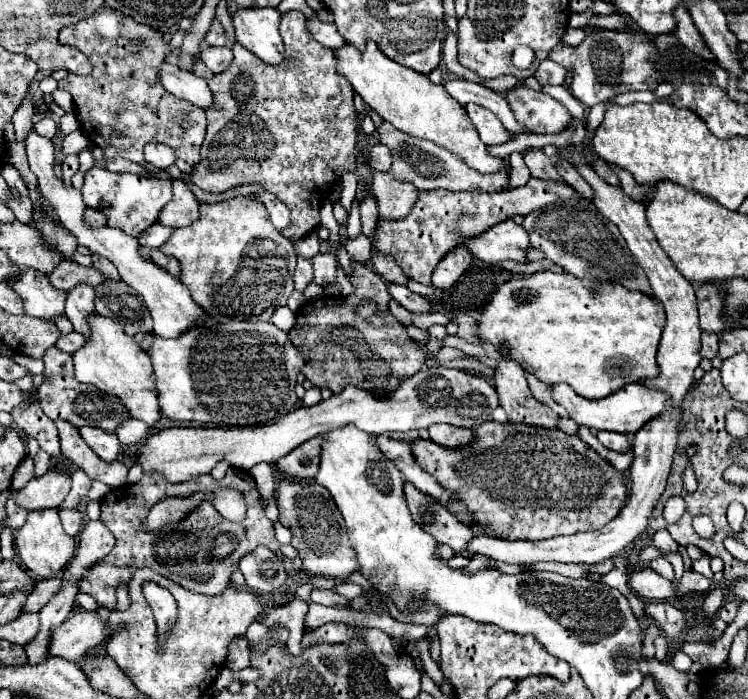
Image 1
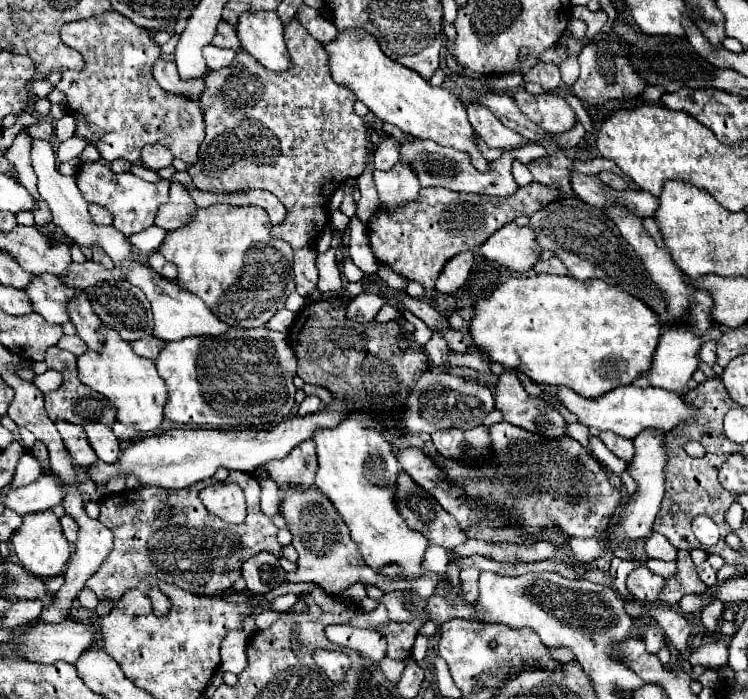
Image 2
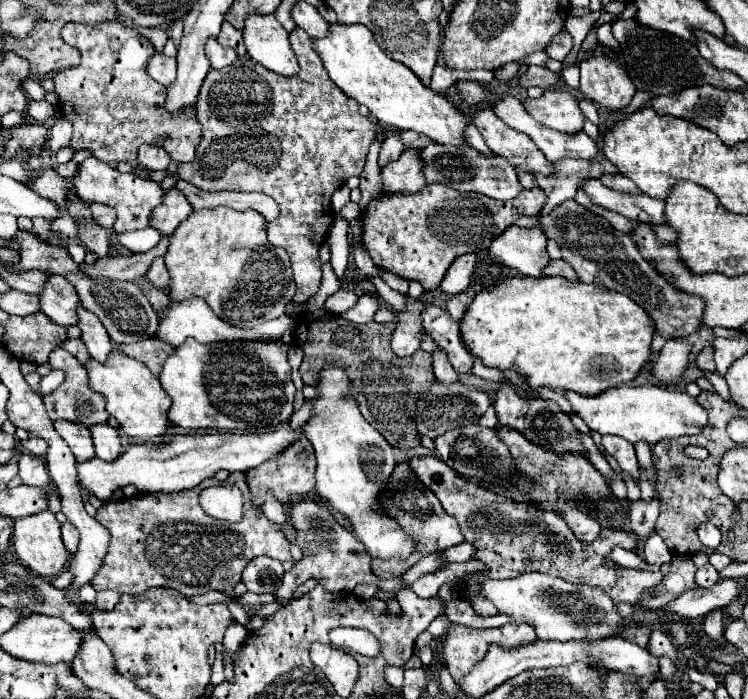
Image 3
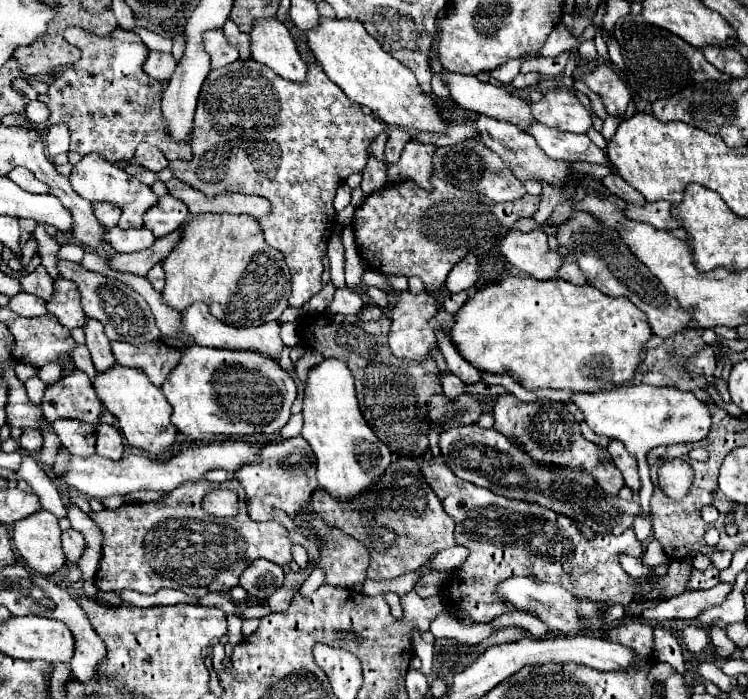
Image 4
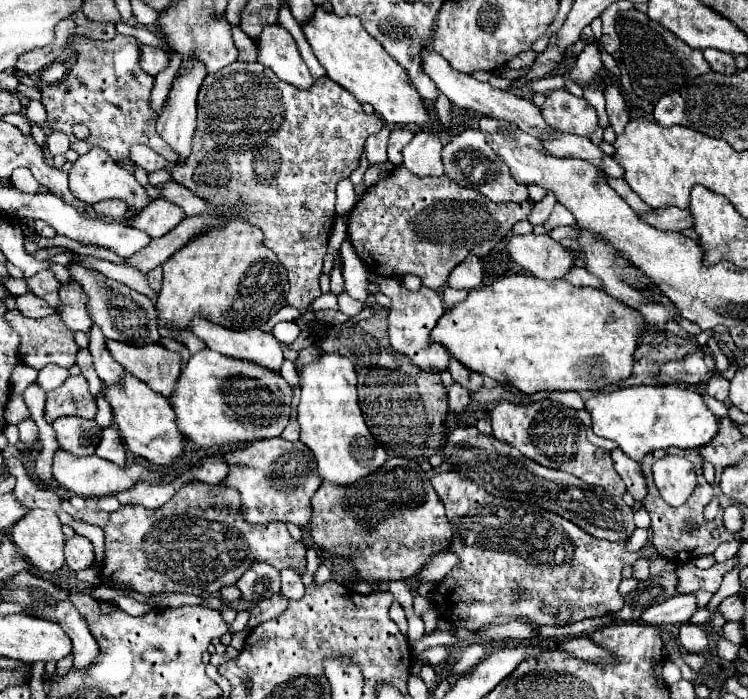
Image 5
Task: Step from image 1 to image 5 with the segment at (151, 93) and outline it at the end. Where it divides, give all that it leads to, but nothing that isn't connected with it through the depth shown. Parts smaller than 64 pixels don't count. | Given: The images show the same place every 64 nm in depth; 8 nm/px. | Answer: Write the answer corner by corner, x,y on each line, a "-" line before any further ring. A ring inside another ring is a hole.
118,34
112,40
92,40
84,36
70,36
74,50
78,52
78,58
74,66
68,70
68,74
56,82
42,88
42,104
48,112
48,124
52,130
62,130
70,136
70,148
78,154
86,154
92,146
104,148
114,162
128,160
128,150
134,144
146,144
158,154
162,154
168,162
176,162
176,154
172,154
172,148
156,134
156,112
150,106
150,92
154,88
154,76
146,74
140,68
140,42
134,36
122,36
-
74,124
84,124
90,132
88,138
76,138
72,134

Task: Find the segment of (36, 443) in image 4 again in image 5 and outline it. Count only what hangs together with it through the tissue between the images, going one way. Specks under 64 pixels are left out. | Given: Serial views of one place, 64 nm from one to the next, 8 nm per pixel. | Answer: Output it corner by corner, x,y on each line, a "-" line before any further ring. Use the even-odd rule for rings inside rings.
24,420
18,424
20,430
20,442
26,446
36,446
38,442
38,426
34,424
34,420

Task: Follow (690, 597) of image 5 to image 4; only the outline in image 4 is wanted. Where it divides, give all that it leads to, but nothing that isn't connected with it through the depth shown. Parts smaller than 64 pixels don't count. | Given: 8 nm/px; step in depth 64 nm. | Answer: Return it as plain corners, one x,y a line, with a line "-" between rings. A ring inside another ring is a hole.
720,582
708,590
686,590
676,598
660,602
656,608
644,610
642,616
648,620
666,620
666,618
694,620
700,616
702,610
710,606
720,606
730,592
732,586
728,582

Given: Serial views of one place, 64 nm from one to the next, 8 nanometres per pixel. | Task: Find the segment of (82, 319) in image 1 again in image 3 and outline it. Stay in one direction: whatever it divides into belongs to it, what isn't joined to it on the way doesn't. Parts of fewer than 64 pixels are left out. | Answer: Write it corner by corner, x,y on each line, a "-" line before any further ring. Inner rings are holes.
82,304
78,306
76,314
78,314
78,328
82,330
82,340
90,356
104,362
108,352
112,350
112,340
108,338
104,324
100,322
100,318
96,318
96,314
92,314
90,310
84,310

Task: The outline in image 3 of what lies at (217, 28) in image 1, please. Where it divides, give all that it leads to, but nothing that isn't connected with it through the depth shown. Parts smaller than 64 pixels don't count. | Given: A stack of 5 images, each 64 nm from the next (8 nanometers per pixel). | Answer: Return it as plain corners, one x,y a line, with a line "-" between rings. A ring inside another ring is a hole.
224,22
218,38
216,38
222,46
228,46
228,48
234,48
238,52
238,56
246,56
246,48
244,48
244,42
242,42
242,34
240,30
236,30
230,22

